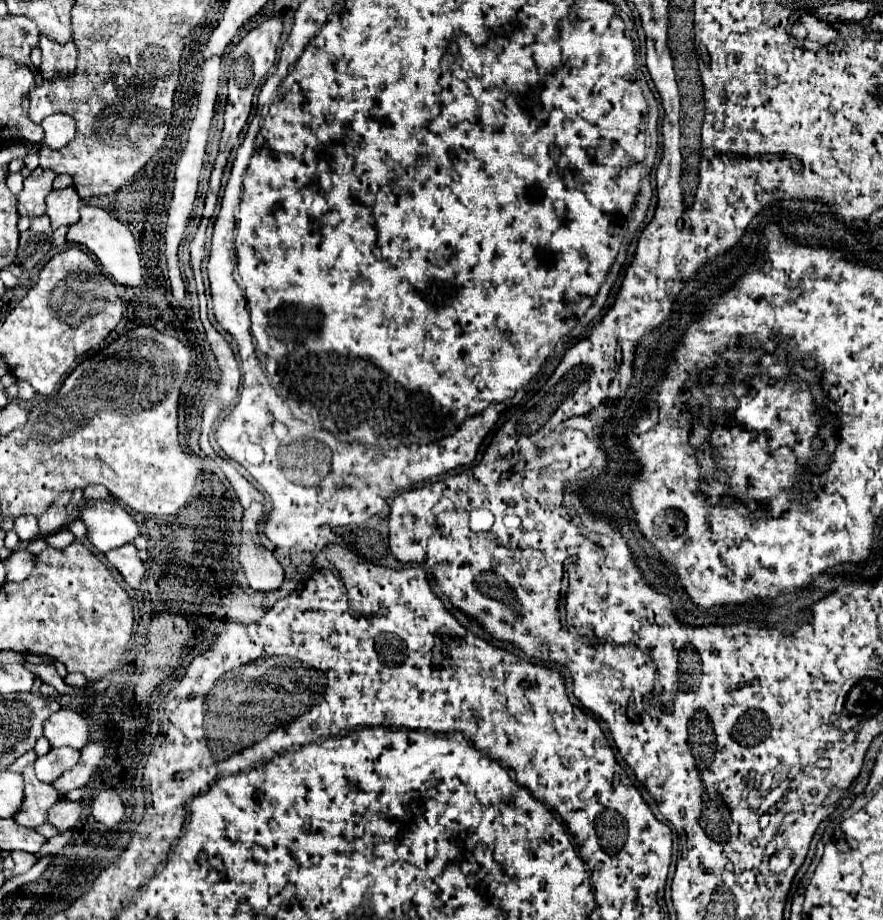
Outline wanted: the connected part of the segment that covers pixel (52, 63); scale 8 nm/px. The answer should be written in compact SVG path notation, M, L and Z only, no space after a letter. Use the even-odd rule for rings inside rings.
M40 35L40 49L42 49L42 63L40 73L42 77L62 77L76 69L78 49L74 41L56 43L46 35Z

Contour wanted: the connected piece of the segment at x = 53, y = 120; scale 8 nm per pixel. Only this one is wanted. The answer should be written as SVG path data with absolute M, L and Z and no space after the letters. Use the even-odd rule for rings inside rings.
M50 115L42 121L42 127L44 127L46 139L44 143L38 143L38 147L48 145L54 149L60 149L72 141L76 131L76 121L72 121L72 117L68 115Z

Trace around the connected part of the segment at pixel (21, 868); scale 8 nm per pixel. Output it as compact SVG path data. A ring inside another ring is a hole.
M12 851L10 855L12 855L12 859L14 859L14 869L12 869L12 875L22 875L22 873L26 873L26 871L28 871L28 869L36 863L34 855L24 853L24 851Z

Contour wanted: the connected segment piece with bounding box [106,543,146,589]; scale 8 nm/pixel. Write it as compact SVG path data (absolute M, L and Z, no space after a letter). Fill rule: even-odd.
M133 544L122 545L106 553L110 565L124 577L130 589L136 589L146 573L142 559L138 557L138 549Z

